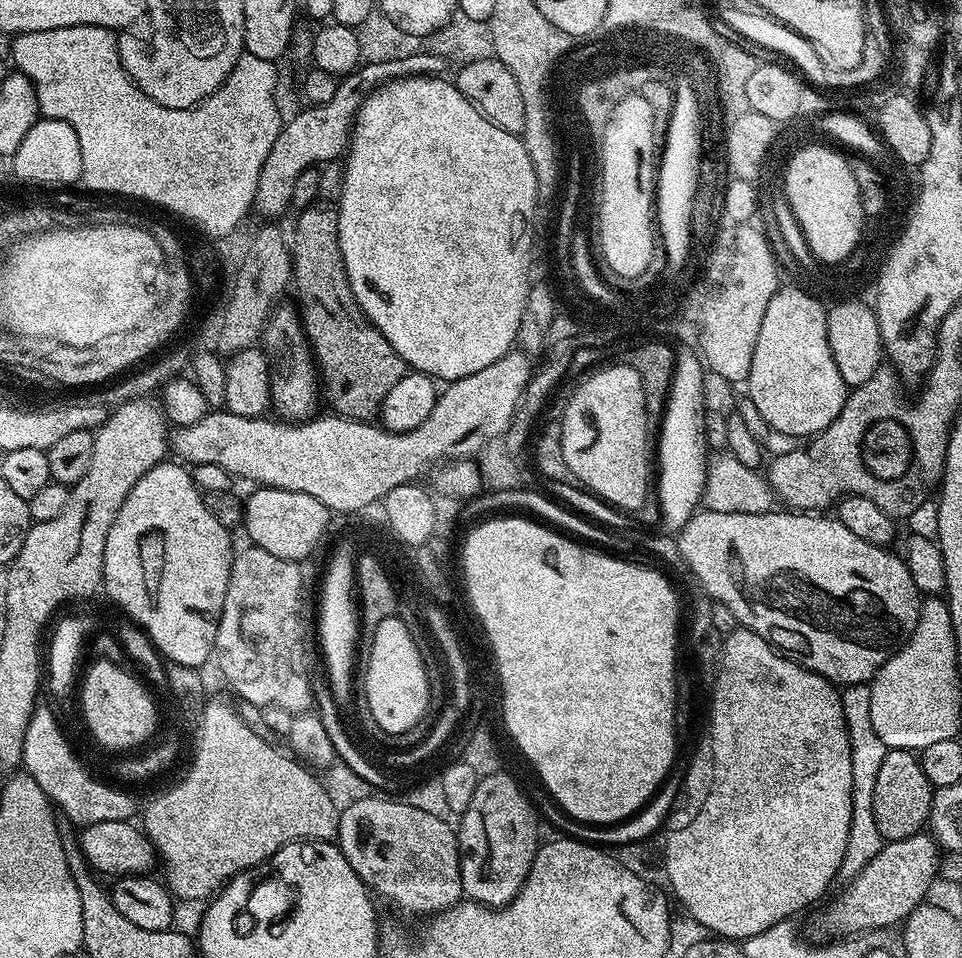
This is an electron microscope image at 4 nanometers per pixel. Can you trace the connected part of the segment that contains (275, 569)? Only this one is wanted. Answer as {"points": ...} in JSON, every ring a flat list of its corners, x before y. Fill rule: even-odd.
{"points":[[247,546,232,558,230,582,224,599,224,609,218,622,215,659,220,659,220,672,228,684,248,704,257,704,260,710,281,708,295,714,311,709,312,680,308,671,312,668,312,644,318,640,318,626,314,621,314,604,308,601,304,589,304,572,294,560,283,560,266,550]]}

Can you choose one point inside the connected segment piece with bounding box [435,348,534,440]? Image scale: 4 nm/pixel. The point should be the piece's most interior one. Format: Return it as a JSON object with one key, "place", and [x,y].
{"place":[492,396]}

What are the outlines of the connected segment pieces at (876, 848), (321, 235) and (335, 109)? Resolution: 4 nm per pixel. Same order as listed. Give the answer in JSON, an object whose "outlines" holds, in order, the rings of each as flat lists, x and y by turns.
{"outlines":[[[867,683,845,687,840,693,846,730,850,738,850,766,852,767,852,817,850,818,850,838,846,838,846,854,842,858,840,876,857,876,880,853,882,837,874,822,874,778,878,778,878,769,882,767,882,758,886,758,888,748,878,738,873,723,870,722,870,688]],[[313,206,297,216,300,217,292,236,290,232,295,303,304,337,316,362,323,399,326,404,328,400,333,413,349,420,367,421,379,413,386,394,406,375,405,362,369,322,354,298,354,290,350,290,342,250,338,246,336,208]],[[420,52,401,63,379,62,377,65,365,63,359,70,348,73,337,83,334,98,328,104,313,104,300,110,292,121,283,122,278,138,274,138,274,146,270,146,270,154,266,154,266,162,262,166,262,174,258,178,258,190,254,205,255,215,276,218,284,211,289,211,292,203,294,182,302,170,313,166,321,166,329,160,345,155,352,125,358,110,366,96,375,88,389,80,398,80,401,76,434,76,443,73,446,60,434,52]]]}

